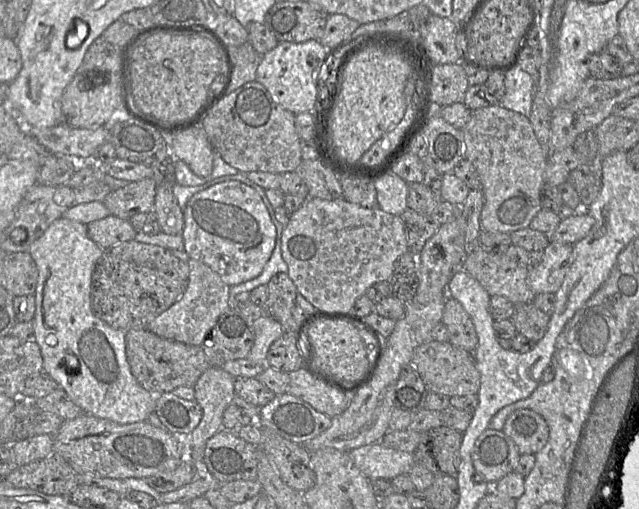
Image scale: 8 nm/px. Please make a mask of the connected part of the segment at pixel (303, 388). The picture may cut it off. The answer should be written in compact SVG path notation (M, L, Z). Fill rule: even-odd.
M301 367L289 373L287 392L308 403L318 412L332 418L348 406L350 396L315 379Z

